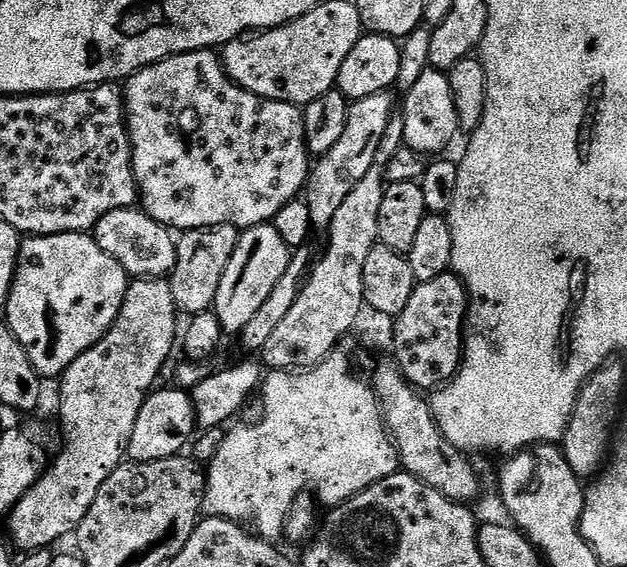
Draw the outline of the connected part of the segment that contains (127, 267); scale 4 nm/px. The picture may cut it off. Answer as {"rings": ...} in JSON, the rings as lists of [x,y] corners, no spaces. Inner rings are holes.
{"rings":[[[118,209],[114,213],[106,213],[96,223],[94,238],[100,248],[130,277],[143,277],[146,279],[159,279],[171,276],[176,264],[176,241],[177,236],[169,228],[154,221],[143,209]]]}

